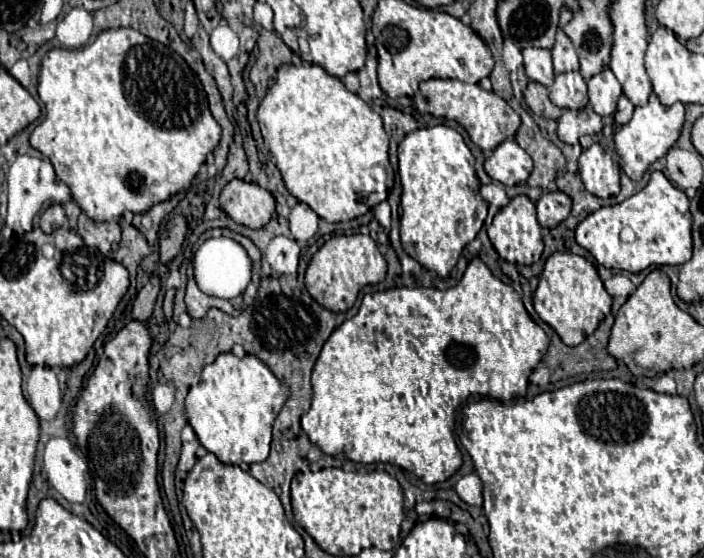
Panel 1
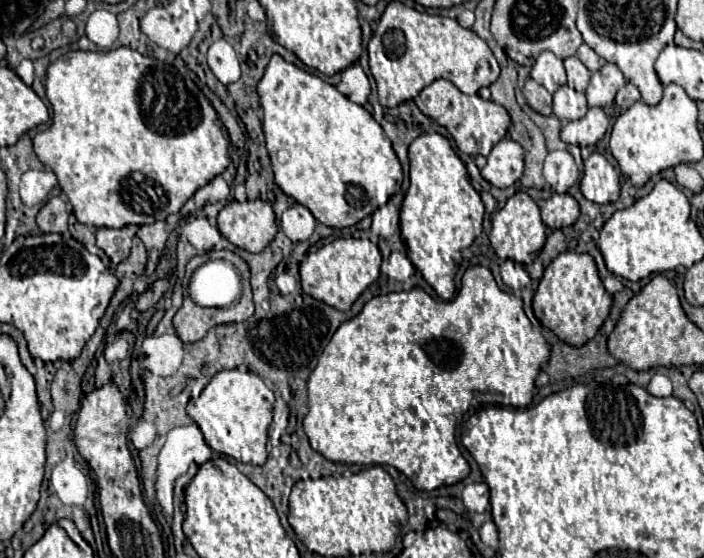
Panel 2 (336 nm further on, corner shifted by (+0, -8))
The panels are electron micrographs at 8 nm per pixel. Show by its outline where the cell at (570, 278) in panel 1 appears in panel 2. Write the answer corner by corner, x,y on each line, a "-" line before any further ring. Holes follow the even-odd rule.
560,253
546,269
540,279
538,291
534,293
532,307
538,321
548,327
558,339
568,345
582,347
590,341
608,317
612,307
612,295
606,293
594,257
588,253

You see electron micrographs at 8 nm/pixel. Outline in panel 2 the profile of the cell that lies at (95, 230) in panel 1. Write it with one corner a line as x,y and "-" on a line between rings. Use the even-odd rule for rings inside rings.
98,229
98,247
112,263
122,263
130,253
132,239
124,229

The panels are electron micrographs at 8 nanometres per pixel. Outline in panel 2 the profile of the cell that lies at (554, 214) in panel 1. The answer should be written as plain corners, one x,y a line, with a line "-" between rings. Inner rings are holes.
554,193
548,201
544,201
540,205
542,211
542,221
550,227
550,229
562,229
562,227
570,227
576,223
576,219
580,217
580,205
578,201
568,195
568,193

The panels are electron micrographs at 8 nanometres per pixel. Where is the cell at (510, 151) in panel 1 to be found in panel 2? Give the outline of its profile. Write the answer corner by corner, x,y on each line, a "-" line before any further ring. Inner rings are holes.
504,137
492,147
488,163
482,169
482,177
494,187
510,187
522,177
522,171
524,155
520,143
510,137

